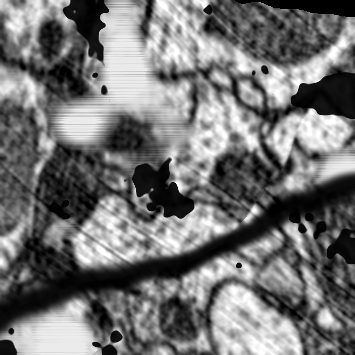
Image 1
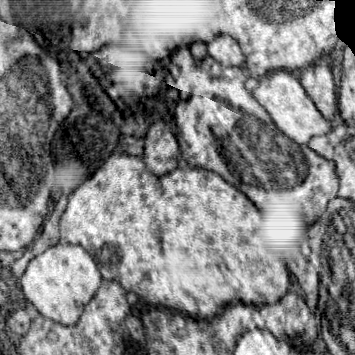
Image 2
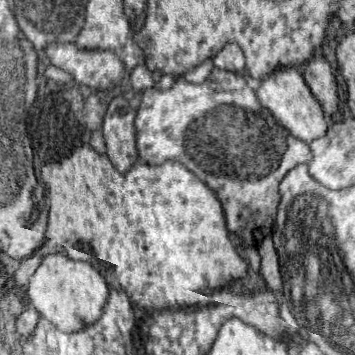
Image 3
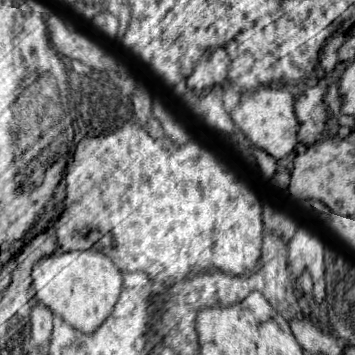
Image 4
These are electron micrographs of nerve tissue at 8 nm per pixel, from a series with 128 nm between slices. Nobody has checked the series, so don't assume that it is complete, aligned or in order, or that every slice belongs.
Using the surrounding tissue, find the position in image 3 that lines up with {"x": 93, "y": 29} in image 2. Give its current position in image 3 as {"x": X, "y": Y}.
{"x": 99, "y": 30}

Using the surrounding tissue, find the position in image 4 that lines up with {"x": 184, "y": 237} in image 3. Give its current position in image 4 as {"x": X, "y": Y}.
{"x": 236, "y": 220}

